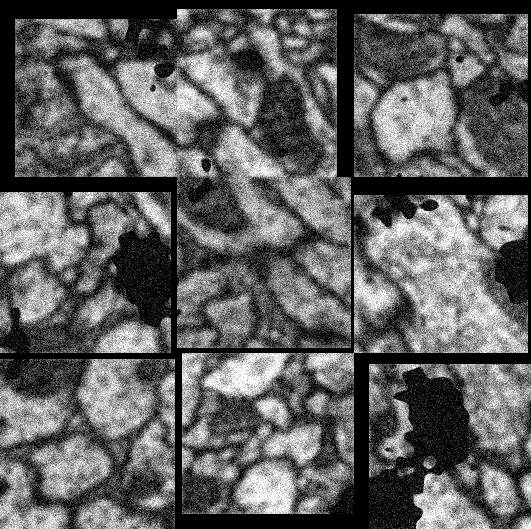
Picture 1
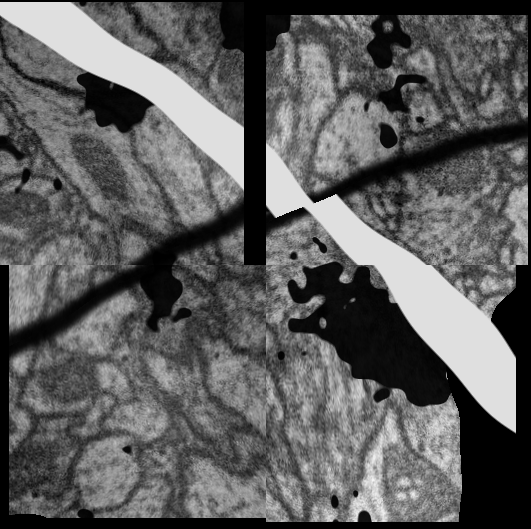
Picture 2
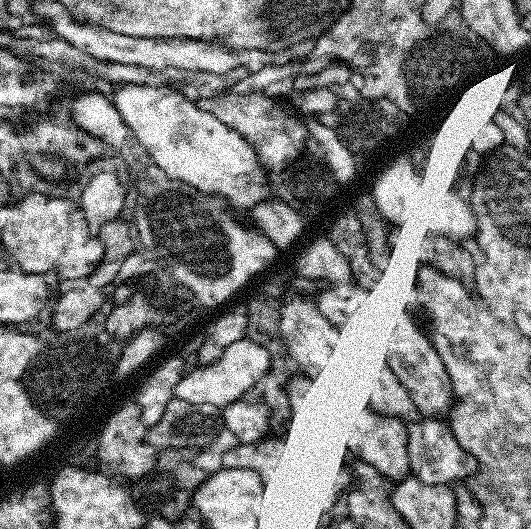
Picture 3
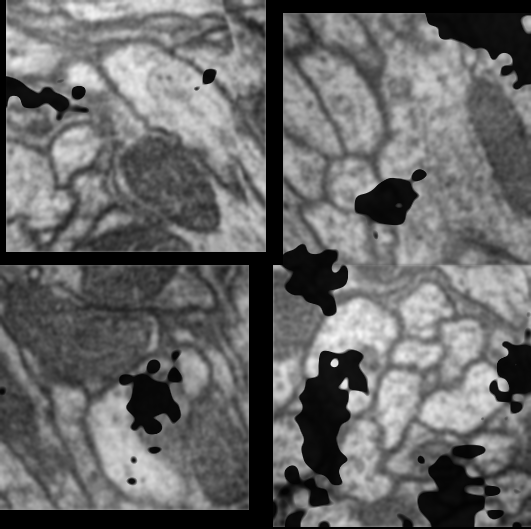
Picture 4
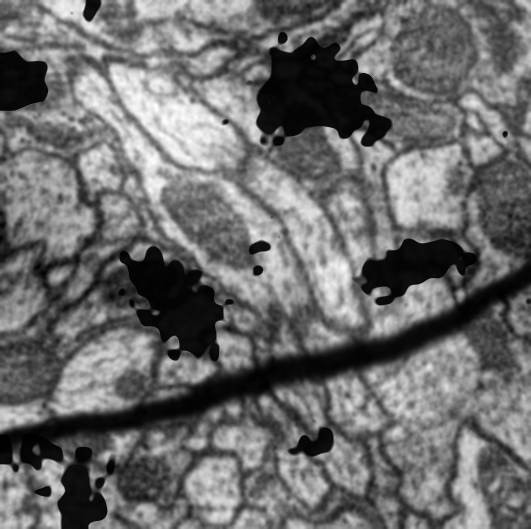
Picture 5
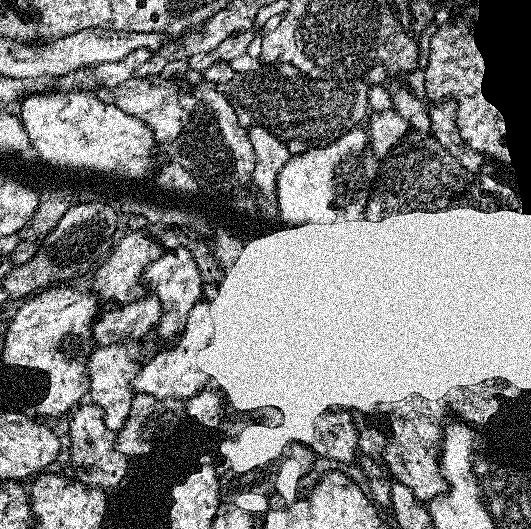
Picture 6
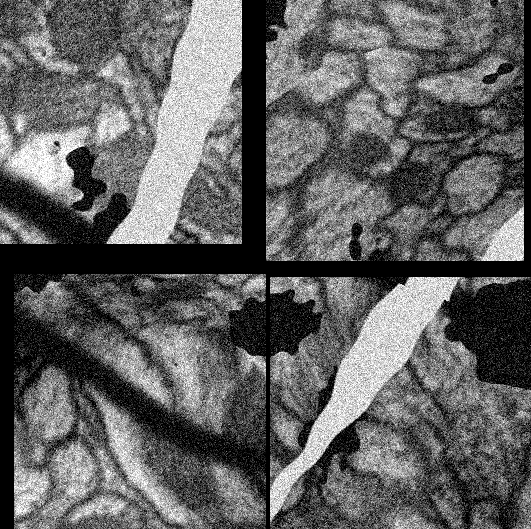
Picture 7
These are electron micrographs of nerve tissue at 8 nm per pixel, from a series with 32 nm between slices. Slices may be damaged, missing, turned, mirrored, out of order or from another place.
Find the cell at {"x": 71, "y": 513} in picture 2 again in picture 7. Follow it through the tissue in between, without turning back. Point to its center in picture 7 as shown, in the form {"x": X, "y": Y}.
{"x": 439, "y": 226}

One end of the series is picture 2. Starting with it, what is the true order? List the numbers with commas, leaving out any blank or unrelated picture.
2, 7, 1, 5, 6, 3, 4

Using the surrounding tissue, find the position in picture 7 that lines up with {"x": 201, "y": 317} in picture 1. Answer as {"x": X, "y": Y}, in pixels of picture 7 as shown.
{"x": 380, "y": 12}

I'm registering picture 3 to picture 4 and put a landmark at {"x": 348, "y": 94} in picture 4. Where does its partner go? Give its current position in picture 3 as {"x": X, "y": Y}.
{"x": 410, "y": 352}

